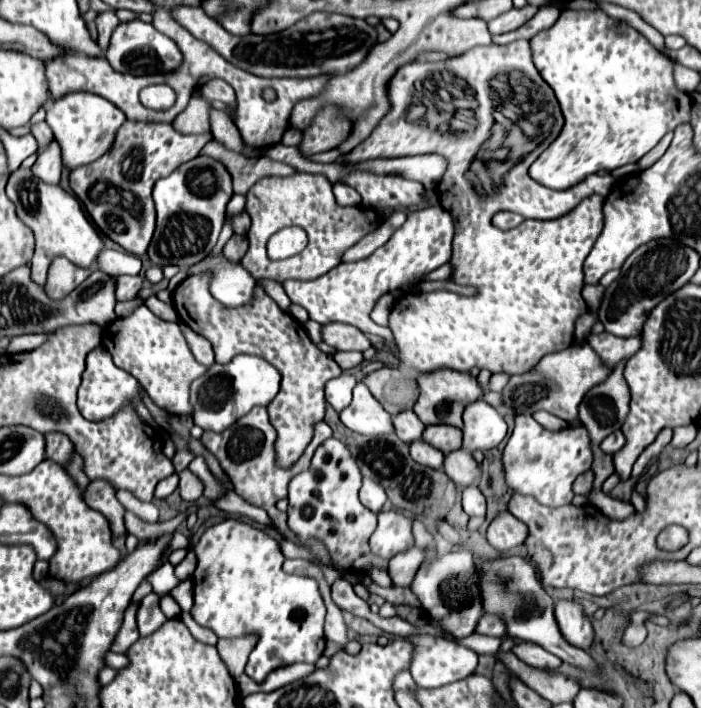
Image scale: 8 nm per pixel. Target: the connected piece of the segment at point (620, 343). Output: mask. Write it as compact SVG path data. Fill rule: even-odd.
M587 332L585 340L597 352L597 356L603 360L603 366L607 368L615 368L621 360L631 358L641 348L641 336L619 338L607 332L601 332L601 334Z

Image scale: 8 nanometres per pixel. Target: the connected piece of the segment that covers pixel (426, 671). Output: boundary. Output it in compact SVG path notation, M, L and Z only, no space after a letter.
M411 634L411 636L407 636L407 640L413 646L413 658L411 658L409 672L415 680L415 684L421 688L435 688L435 686L445 686L445 684L457 682L457 680L473 674L477 668L477 654L461 644L455 644L455 642L449 642L445 638L431 636L431 634Z

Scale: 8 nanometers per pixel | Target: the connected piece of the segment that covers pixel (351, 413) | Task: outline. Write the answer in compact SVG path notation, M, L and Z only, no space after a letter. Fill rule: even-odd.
M361 382L353 388L353 400L339 412L339 418L349 430L357 434L379 436L393 432L391 414L387 414L387 410L371 396L371 392Z

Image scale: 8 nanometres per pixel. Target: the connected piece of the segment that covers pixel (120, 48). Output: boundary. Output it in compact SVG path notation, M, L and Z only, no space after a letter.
M141 20L121 22L115 32L111 34L109 48L105 50L105 58L117 72L127 74L157 74L157 72L169 72L181 64L181 52L173 40L169 40L165 34L155 30L151 24L145 24Z

